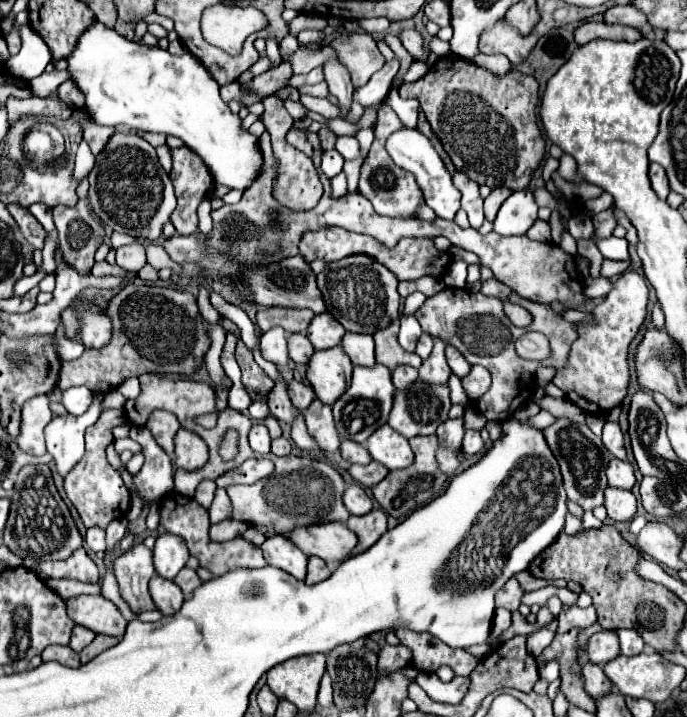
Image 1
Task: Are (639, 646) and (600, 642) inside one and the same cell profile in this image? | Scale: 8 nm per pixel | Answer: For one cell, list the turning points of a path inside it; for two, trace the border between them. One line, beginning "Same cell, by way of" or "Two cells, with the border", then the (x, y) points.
Two cells, with the border (618, 632), (621, 654)

